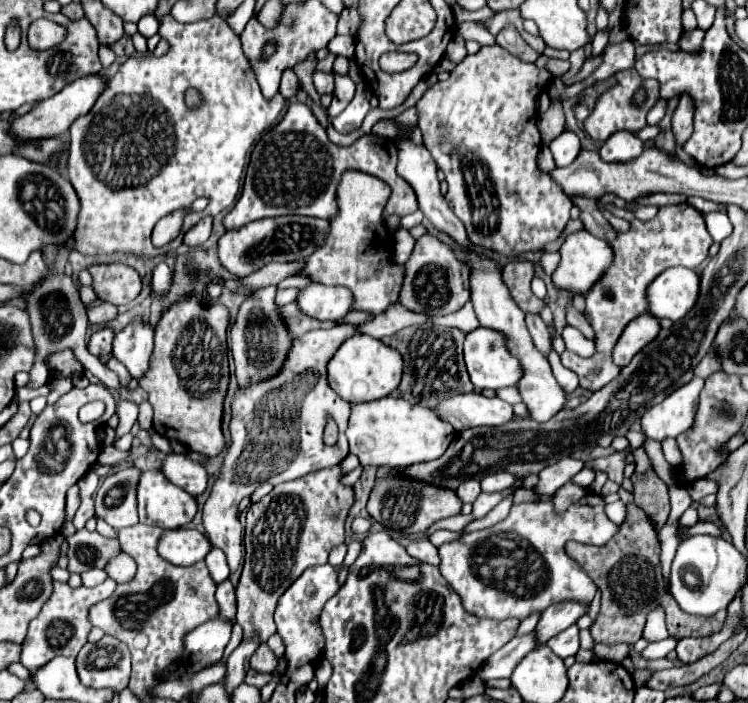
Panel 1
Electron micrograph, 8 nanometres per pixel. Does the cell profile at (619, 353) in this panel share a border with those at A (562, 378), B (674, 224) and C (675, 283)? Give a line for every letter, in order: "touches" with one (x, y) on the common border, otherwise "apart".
A: apart
B: touches (618, 339)
C: touches (652, 316)

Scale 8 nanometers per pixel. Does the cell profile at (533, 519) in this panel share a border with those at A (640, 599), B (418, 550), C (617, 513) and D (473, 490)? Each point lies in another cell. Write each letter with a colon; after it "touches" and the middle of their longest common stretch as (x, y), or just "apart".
A: touches (584, 570)
B: touches (438, 556)
C: touches (608, 517)
D: apart

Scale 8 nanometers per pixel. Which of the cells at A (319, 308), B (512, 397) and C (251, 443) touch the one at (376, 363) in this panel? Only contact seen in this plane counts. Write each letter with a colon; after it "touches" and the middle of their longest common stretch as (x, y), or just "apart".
A: apart
B: apart
C: touches (326, 371)

